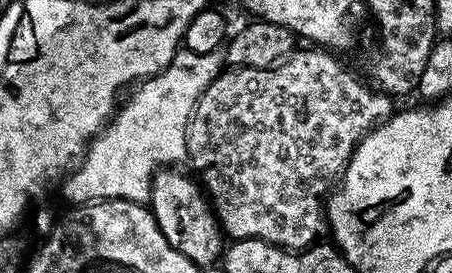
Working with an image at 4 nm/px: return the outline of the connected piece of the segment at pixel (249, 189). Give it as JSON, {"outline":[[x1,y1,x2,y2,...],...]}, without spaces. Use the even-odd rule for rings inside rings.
{"outline":[[325,48,299,49,289,55,277,66,271,66,268,70,257,70,256,68,230,68,220,73,218,78,199,96,195,104,194,113,191,116,190,126,187,128,187,154,189,164,194,165,193,173,200,179,209,201,214,207,214,213,218,225,231,239,259,238,273,246,289,248,295,252,307,249,319,241,318,238,328,230,328,219,326,217,326,201,329,199,336,183,341,179,342,173,350,162,350,157,358,141,368,131,374,129,379,122,385,122,392,113,391,95,382,93,373,85,361,82,348,67,342,62,337,62,335,55]]}

